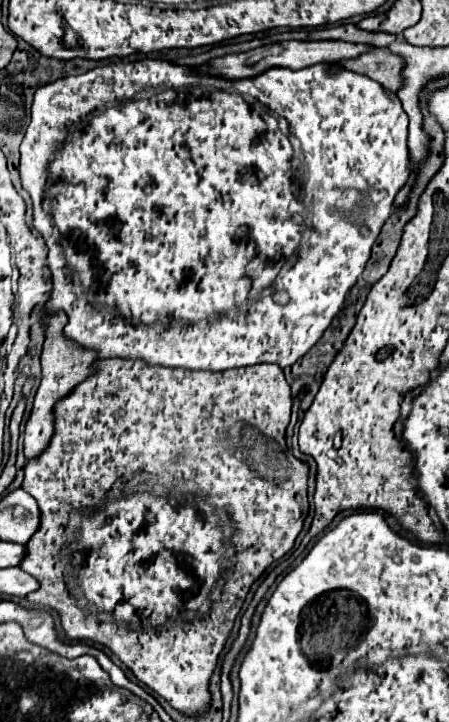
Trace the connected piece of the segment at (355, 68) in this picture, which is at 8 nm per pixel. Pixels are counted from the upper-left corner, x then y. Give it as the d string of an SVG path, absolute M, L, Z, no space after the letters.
M378 48L354 60L342 60L340 64L346 64L346 68L350 68L352 72L362 72L372 80L378 80L384 88L390 88L392 92L396 92L400 84L402 60L394 56L388 48Z

